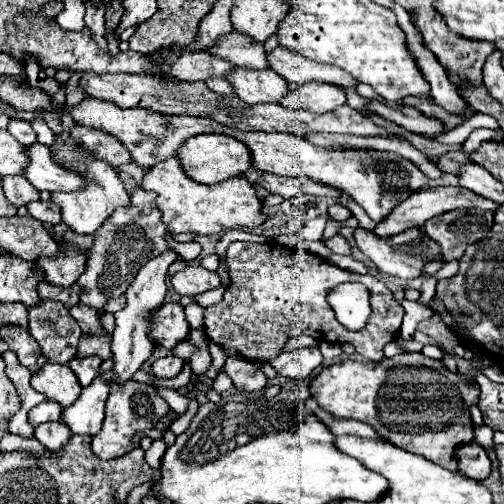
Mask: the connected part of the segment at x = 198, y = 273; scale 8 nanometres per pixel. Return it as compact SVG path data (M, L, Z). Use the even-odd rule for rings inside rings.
M186 266L182 272L172 276L172 286L182 296L198 296L210 288L220 286L220 278L216 272L198 266Z

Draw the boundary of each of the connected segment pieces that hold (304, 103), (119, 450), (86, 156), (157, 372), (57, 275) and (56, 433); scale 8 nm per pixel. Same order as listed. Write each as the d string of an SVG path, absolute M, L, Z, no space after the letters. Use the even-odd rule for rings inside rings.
M310 80L302 84L298 90L290 92L280 104L292 110L308 110L316 114L326 114L346 104L346 94L334 84Z
M128 380L122 388L112 388L108 400L106 400L106 418L102 432L98 432L92 438L92 450L100 460L112 460L118 456L128 454L132 446L132 436L138 430L148 430L154 428L154 424L170 412L170 406L166 404L164 398L158 396L154 386L150 384L140 384L134 380Z
M62 114L64 134L60 138L56 138L56 144L52 146L52 150L54 150L54 158L60 164L64 164L66 168L78 170L80 174L86 176L86 188L82 192L54 192L52 200L62 208L62 222L70 230L74 230L76 234L94 234L104 224L104 220L108 220L108 216L112 216L112 212L116 210L116 206L128 206L130 196L124 190L124 184L122 184L118 172L110 164L92 158L92 154L88 150L84 150L82 146L78 146L68 136L68 126L72 122L74 120L70 118L70 114Z
M166 356L152 364L152 376L156 378L176 378L182 372L184 360L178 356Z
M60 248L60 254L56 258L40 256L36 262L36 272L44 274L44 280L50 284L56 284L60 288L70 288L86 266L86 254L80 250Z
M48 422L48 424L40 424L34 428L34 436L52 452L64 448L64 444L68 444L68 438L72 436L72 432L68 432L68 426L64 422Z

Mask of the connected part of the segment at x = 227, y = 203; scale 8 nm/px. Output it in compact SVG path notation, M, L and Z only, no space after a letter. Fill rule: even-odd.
M168 158L168 160L156 164L152 170L148 170L142 178L142 188L152 190L152 192L158 194L156 206L162 212L162 222L168 226L168 232L192 232L192 234L206 236L206 234L220 234L220 232L226 232L226 230L232 230L232 228L258 228L268 218L262 212L262 200L256 196L254 186L244 176L224 180L216 186L206 186L206 184L200 184L200 182L194 182L184 172L178 158Z

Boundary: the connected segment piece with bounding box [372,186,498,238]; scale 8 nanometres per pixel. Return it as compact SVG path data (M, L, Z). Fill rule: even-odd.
M436 186L436 188L430 188L430 190L422 190L422 192L414 192L412 196L408 196L404 202L400 202L384 220L380 220L376 224L376 228L372 230L378 238L390 238L390 236L396 236L404 230L410 230L410 228L422 228L426 220L430 220L432 216L440 216L448 210L456 210L456 208L482 208L482 210L496 210L498 204L494 204L492 200L486 200L486 198L480 198L476 196L474 192L468 192L466 188L460 188L460 186Z

